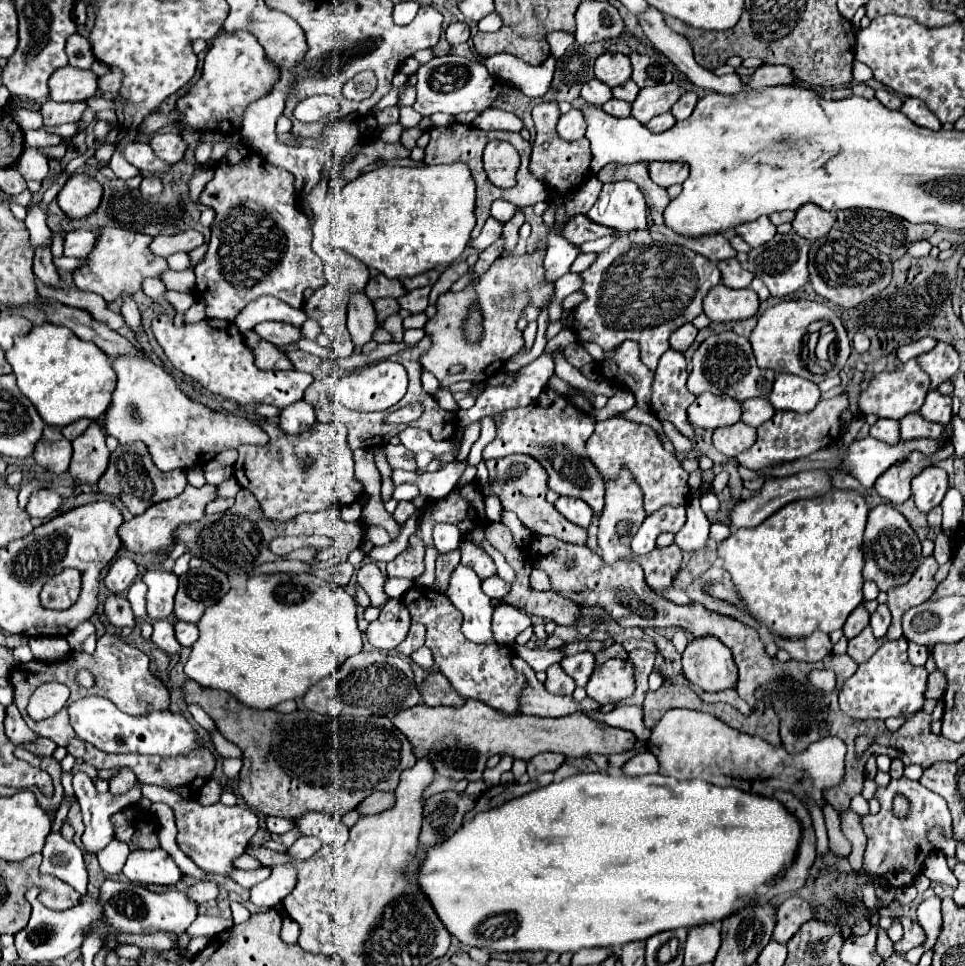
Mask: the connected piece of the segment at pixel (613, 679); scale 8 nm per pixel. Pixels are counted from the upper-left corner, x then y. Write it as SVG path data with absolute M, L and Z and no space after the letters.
M609 659L601 667L595 667L589 683L587 695L599 705L619 703L635 691L633 681L633 663L623 659Z

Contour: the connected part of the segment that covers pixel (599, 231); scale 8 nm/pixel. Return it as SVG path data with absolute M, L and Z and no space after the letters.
M575 215L565 225L565 231L563 231L563 237L575 245L583 245L585 241L599 239L605 235L613 235L613 229L605 229L603 225L597 225L595 221L589 221L585 215Z

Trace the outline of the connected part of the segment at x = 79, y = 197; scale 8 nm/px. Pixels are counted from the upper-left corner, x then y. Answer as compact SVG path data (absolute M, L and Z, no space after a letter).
M85 173L71 175L57 195L57 203L63 209L63 213L75 221L95 213L95 209L101 205L101 199L103 199L101 183Z

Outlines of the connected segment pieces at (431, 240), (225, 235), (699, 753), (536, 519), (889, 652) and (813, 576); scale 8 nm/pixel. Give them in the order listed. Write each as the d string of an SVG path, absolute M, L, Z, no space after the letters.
M465 163L423 167L385 165L347 183L341 189L341 201L339 193L335 197L326 196L323 209L313 214L316 224L330 231L328 237L331 236L333 247L343 249L387 277L415 277L437 267L451 265L465 251L475 227L475 181Z
M205 133L205 141L227 141L229 155L225 155L217 167L215 177L205 185L203 193L199 195L199 203L205 207L215 209L215 221L211 225L211 241L203 261L195 267L197 283L195 289L201 295L201 303L205 303L205 313L209 319L223 319L233 321L237 313L253 299L261 295L273 295L295 309L303 307L303 291L305 289L321 289L327 283L323 275L323 263L313 253L311 241L311 221L305 213L297 209L295 193L293 193L293 175L281 167L269 165L261 161L257 153L241 141L239 133L221 135L221 133Z
M669 709L663 719L653 727L651 739L649 739L649 751L653 751L661 763L659 773L661 775L671 775L675 779L705 779L709 783L715 785L735 785L735 787L743 787L743 781L747 785L761 785L761 795L773 795L775 789L785 789L791 791L795 797L803 799L803 793L809 793L817 805L823 805L823 789L837 785L843 779L843 741L839 737L823 737L821 741L815 741L809 745L809 749L791 755L787 753L783 747L773 749L769 743L765 743L759 737L753 735L745 735L729 725L725 725L723 721L719 721L717 717L713 717L711 713L703 713L703 711L693 711L693 709Z
M509 455L501 459L489 459L487 469L489 469L489 479L493 481L493 493L501 499L503 509L513 511L521 519L521 523L525 523L531 531L539 535L553 535L567 543L577 543L577 545L587 543L587 529L577 529L577 525L569 525L569 521L565 521L561 513L557 513L555 505L547 503L545 499L547 473L537 459L529 455Z
M895 639L895 641L887 641L883 643L875 655L867 661L861 663L859 669L855 671L853 677L849 677L845 681L845 685L839 691L839 707L845 715L853 717L853 719L887 719L887 717L911 717L917 711L923 709L925 705L925 691L927 691L927 669L925 667L915 667L909 663L907 659L907 639Z
M833 489L823 497L799 499L781 507L757 527L745 527L719 543L717 555L729 571L745 611L771 633L783 639L803 639L815 631L831 633L841 629L849 613L863 601L863 531L867 523L867 503L859 491Z

